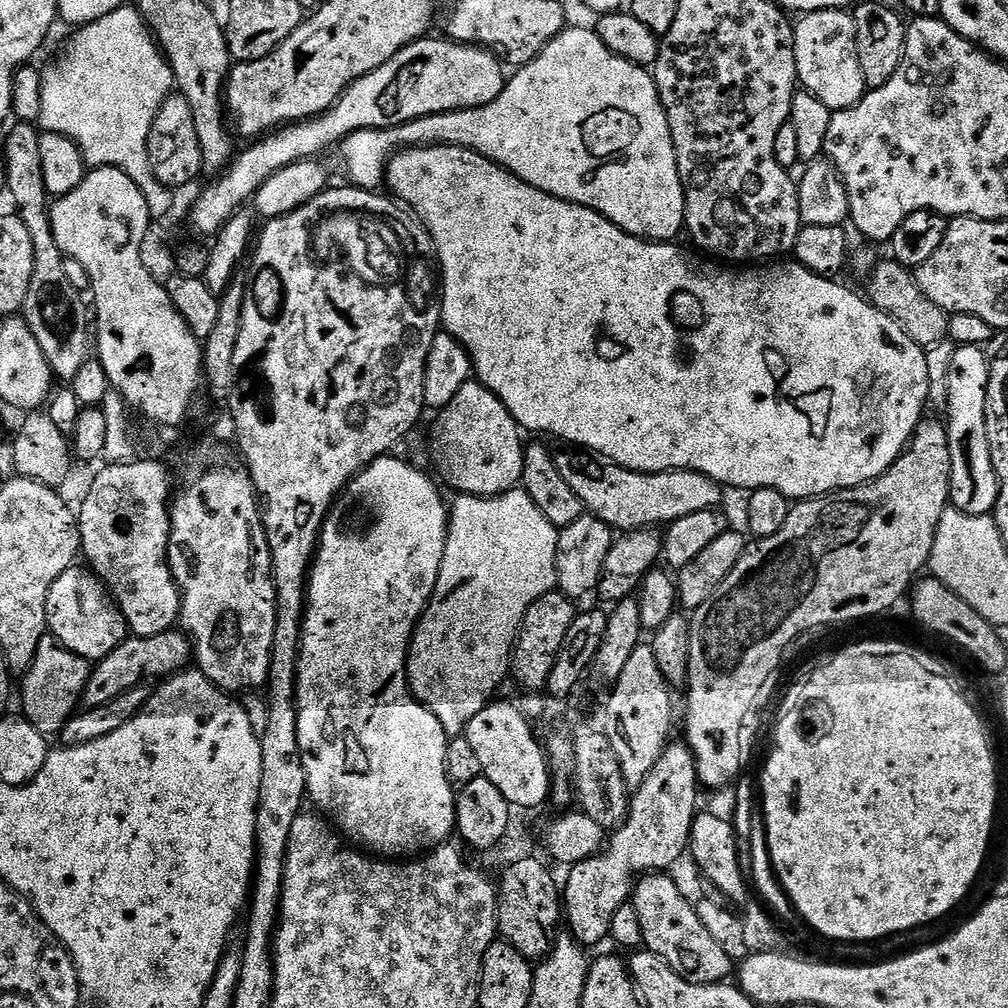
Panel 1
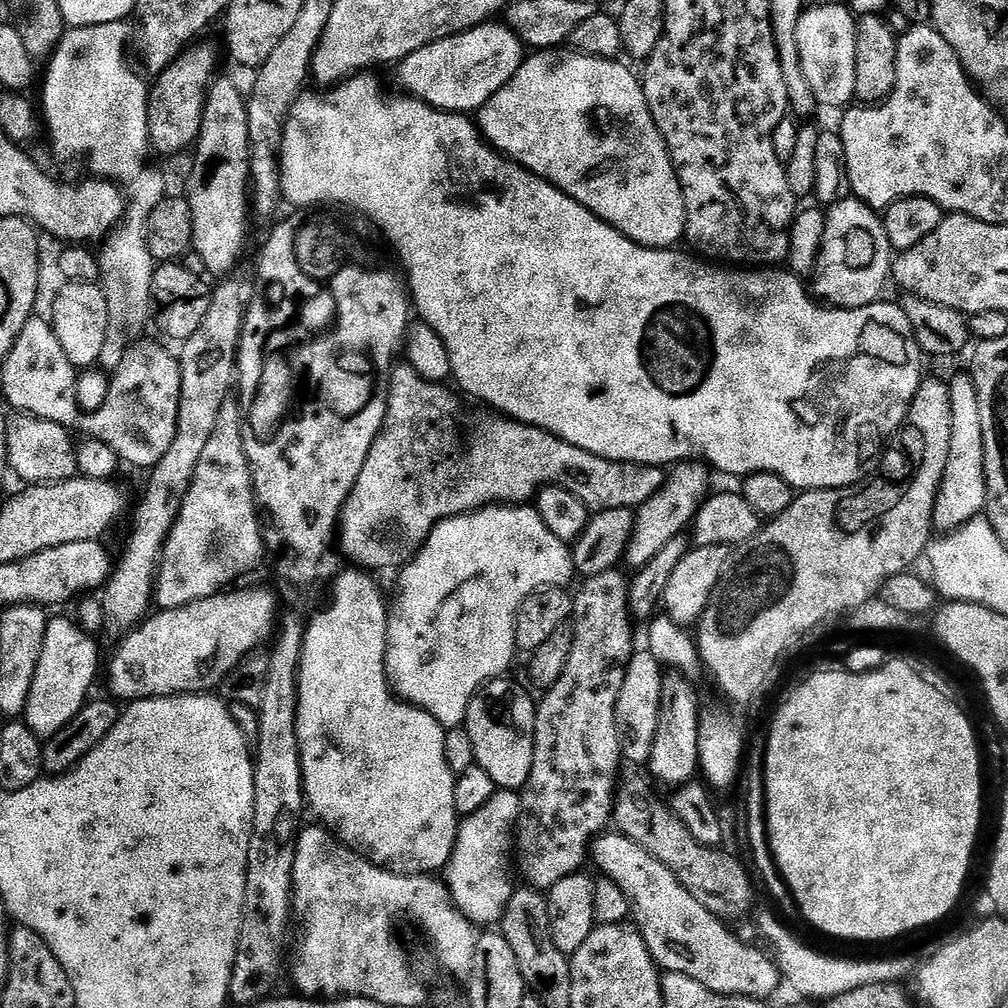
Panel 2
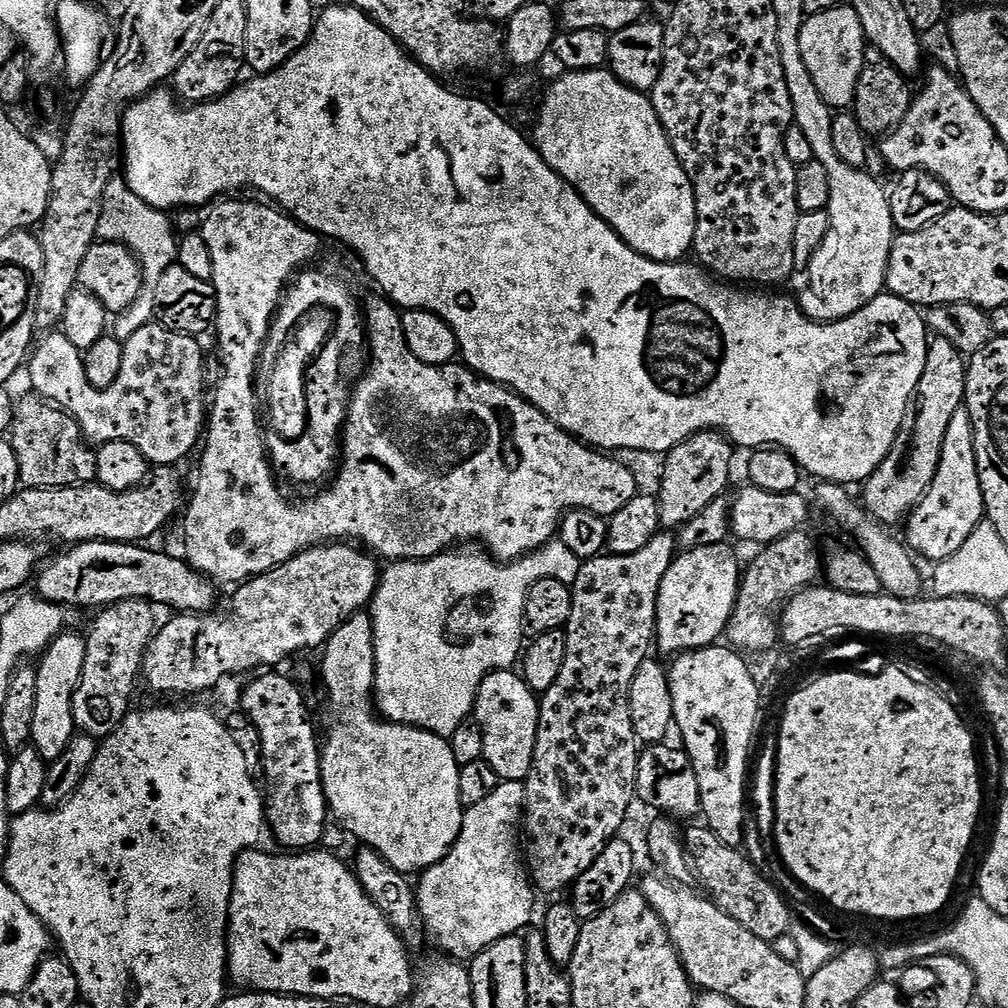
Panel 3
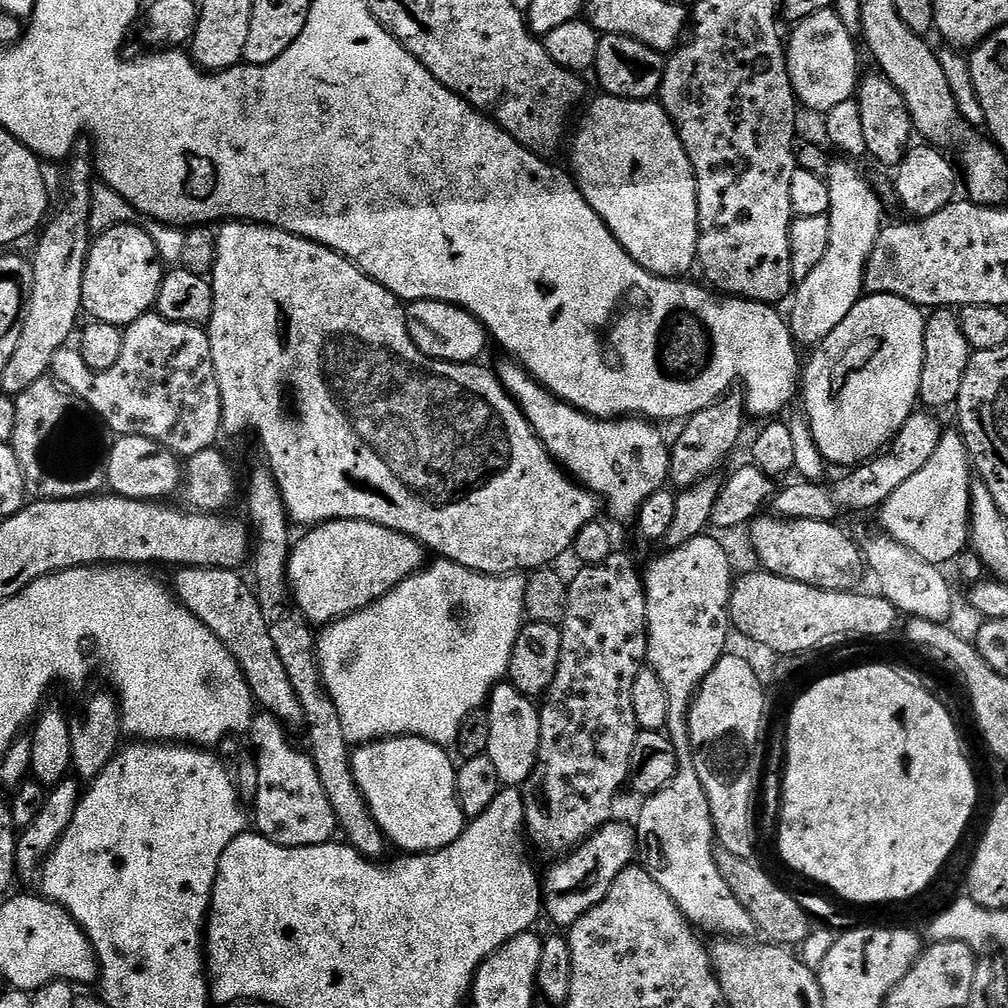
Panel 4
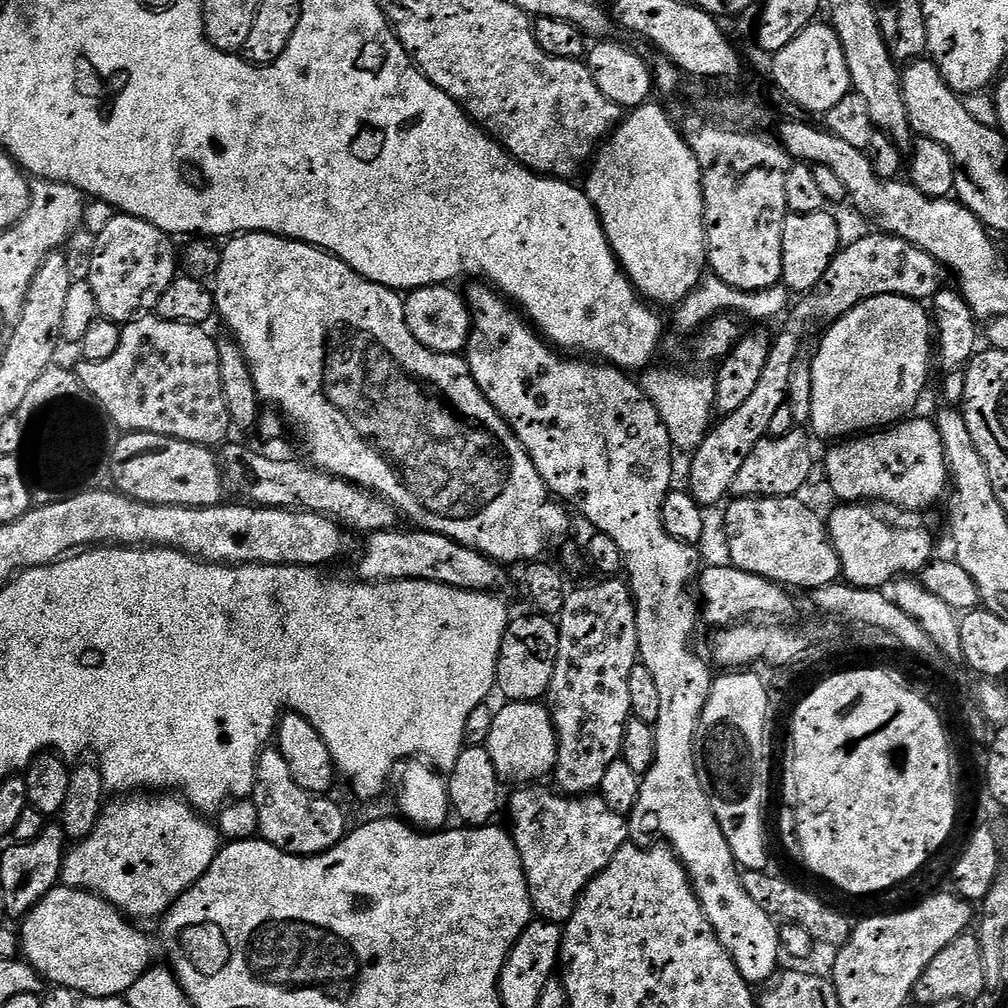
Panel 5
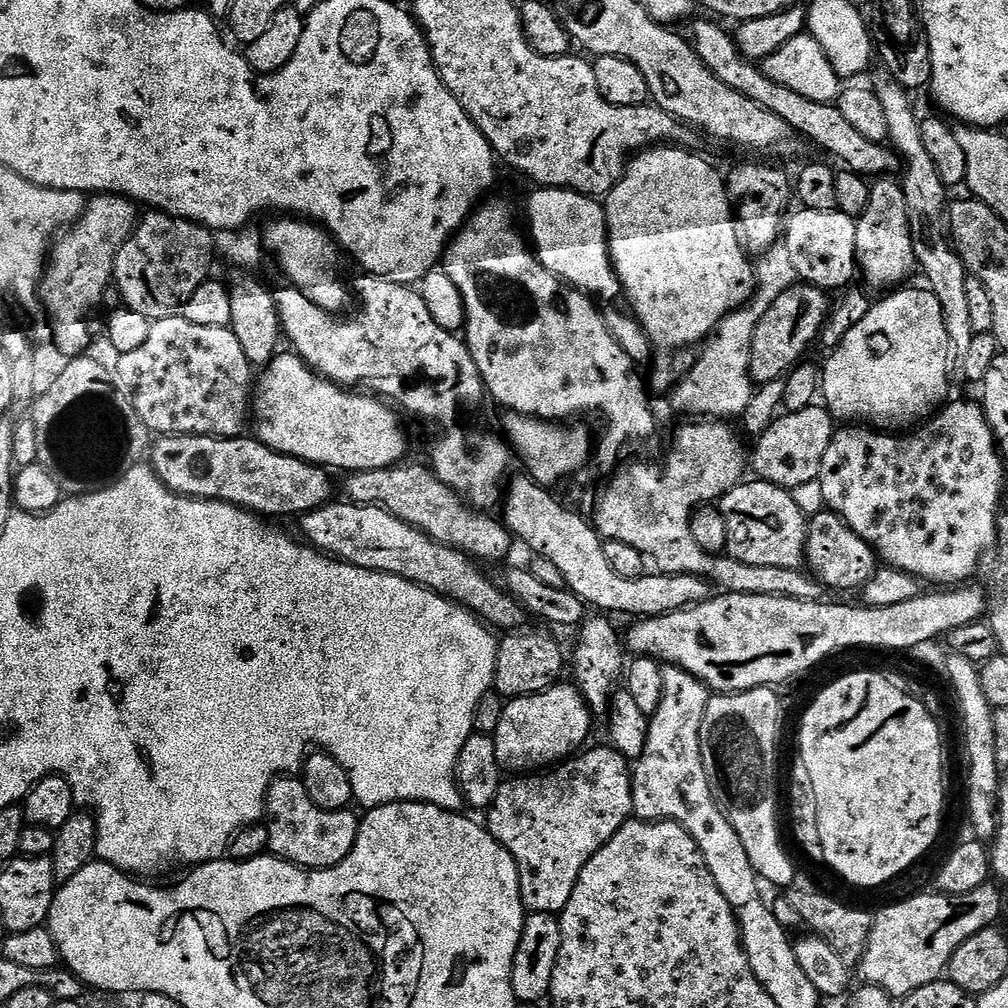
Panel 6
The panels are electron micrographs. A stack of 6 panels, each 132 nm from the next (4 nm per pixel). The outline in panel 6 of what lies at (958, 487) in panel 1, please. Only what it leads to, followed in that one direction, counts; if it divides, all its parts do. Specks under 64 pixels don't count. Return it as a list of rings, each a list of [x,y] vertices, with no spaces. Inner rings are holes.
[[[825,510],[808,520],[808,536],[804,539],[804,559],[806,568],[825,589],[837,588],[848,592],[851,588],[861,589],[878,567],[878,557],[871,545],[857,536],[843,519]]]

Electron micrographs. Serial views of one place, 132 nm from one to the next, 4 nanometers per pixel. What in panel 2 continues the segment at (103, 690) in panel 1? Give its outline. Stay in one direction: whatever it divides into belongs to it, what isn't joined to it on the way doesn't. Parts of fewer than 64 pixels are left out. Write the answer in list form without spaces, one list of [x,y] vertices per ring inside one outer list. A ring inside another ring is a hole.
[[[260,588],[257,592],[234,592],[230,596],[226,595],[228,594],[210,596],[181,608],[170,608],[161,611],[161,616],[153,615],[141,623],[112,664],[112,677],[108,680],[108,688],[113,692],[111,695],[117,701],[131,702],[163,696],[208,694],[216,690],[219,684],[221,687],[241,664],[260,650],[264,643],[267,645],[273,639],[278,628],[274,593]]]

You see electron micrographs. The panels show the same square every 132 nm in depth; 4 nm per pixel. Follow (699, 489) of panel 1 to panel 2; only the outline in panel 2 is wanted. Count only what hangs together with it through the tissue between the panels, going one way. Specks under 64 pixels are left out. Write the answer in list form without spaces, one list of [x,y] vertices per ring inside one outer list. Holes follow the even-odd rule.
[[[411,366],[397,367],[390,377],[386,427],[374,442],[366,466],[344,503],[338,525],[338,544],[340,540],[341,550],[352,559],[353,565],[361,569],[403,569],[443,520],[497,504],[524,506],[549,486],[566,489],[592,510],[637,510],[654,498],[664,486],[666,472],[663,467],[617,464],[603,460],[578,446],[567,444],[554,434],[529,424],[519,424],[517,420],[495,418],[496,420],[486,421],[477,436],[459,436],[456,433],[456,423],[460,420],[461,397],[444,387],[448,386],[422,378]]]

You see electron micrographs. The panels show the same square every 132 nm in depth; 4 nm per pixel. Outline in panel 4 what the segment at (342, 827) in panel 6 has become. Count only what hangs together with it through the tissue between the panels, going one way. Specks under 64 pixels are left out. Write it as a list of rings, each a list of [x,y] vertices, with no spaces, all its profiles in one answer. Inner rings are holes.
[[[261,711],[259,714],[253,715],[252,726],[250,729],[250,737],[252,736],[252,744],[256,747],[254,749],[255,764],[258,768],[258,792],[257,798],[254,803],[254,809],[256,809],[256,825],[254,825],[255,831],[261,836],[265,836],[270,842],[274,842],[278,846],[286,846],[287,848],[309,848],[310,846],[318,846],[319,844],[327,844],[333,839],[332,835],[337,835],[338,825],[336,822],[336,815],[334,810],[330,806],[330,798],[326,798],[326,790],[322,790],[322,778],[318,778],[318,770],[314,766],[311,755],[307,751],[298,749],[292,745],[289,729],[285,728],[281,724],[278,718],[274,718],[269,712]]]

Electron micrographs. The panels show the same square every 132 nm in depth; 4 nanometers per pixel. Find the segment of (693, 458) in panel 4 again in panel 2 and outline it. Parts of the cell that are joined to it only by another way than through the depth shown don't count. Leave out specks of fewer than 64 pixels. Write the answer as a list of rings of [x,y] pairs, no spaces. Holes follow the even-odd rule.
[[[701,461],[681,462],[667,473],[664,486],[660,488],[658,494],[637,509],[634,534],[627,546],[624,559],[632,570],[639,570],[648,565],[672,539],[683,535],[691,527],[692,521],[696,519],[696,514],[709,495],[711,475],[713,476],[713,473],[709,465]]]

